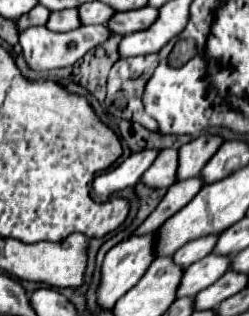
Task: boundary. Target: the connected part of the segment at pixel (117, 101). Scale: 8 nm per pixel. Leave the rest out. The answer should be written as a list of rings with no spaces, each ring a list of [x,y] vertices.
[[[146,54],[146,56],[136,56],[136,58],[120,58],[112,66],[110,76],[108,76],[108,96],[106,96],[106,102],[104,102],[104,108],[112,118],[126,118],[126,120],[142,124],[148,130],[158,130],[156,120],[150,118],[144,112],[144,104],[142,104],[142,92],[144,92],[146,80],[150,80],[156,66],[158,66],[158,54]]]

